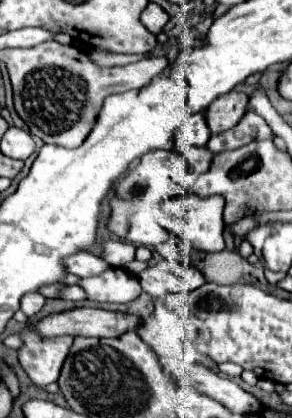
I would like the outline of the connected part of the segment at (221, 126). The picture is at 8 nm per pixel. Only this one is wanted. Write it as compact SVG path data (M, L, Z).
M232 90L216 98L206 110L206 122L210 132L220 134L234 128L236 122L240 122L240 118L246 114L246 110L248 110L248 96L244 92Z

